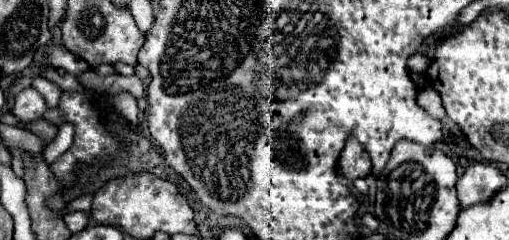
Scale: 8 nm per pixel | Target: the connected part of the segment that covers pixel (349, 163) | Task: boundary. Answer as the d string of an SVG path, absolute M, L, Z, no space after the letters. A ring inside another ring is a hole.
M355 137L347 139L341 157L339 157L339 165L343 171L343 177L347 181L355 181L359 177L367 177L369 169L371 169L371 159L369 153L359 145L359 141Z

